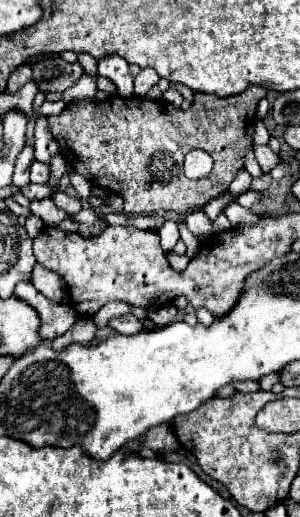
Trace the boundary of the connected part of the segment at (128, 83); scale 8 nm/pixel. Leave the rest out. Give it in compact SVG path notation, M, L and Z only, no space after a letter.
M112 55L112 57L102 57L98 61L98 75L104 75L108 79L112 79L118 87L118 93L122 97L130 97L134 91L132 91L132 81L134 77L130 75L128 71L128 63L118 57L118 55Z

